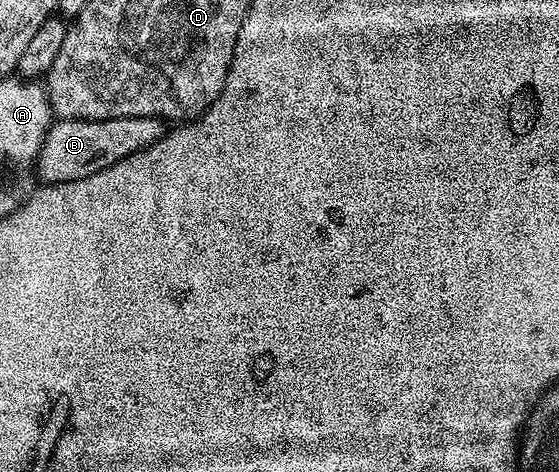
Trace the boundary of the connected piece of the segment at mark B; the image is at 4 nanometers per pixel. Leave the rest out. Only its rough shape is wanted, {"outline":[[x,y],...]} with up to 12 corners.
{"outline":[[154,117],[61,119],[36,162],[78,181],[159,142]]}

